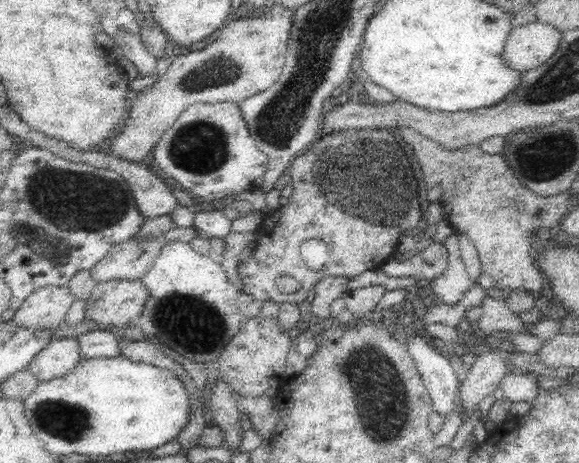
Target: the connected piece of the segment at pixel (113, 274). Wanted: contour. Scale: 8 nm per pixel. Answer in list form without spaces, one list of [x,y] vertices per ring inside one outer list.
[[[173,227],[156,240],[141,240],[134,234],[126,242],[114,244],[112,250],[90,270],[91,277],[98,283],[108,280],[136,280],[152,266],[162,247],[172,241],[189,243],[196,238],[196,228]]]

